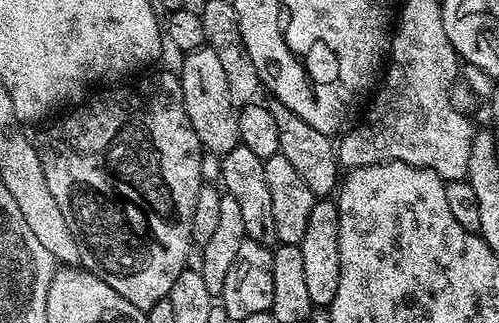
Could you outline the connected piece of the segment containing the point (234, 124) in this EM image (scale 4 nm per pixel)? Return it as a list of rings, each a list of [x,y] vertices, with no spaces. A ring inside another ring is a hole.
[[[208,46],[184,53],[185,60],[179,71],[183,86],[183,106],[187,106],[187,118],[191,118],[191,127],[199,134],[199,142],[206,153],[214,156],[226,156],[241,143],[239,138],[239,108],[231,102],[227,90],[227,74],[219,63],[219,54]]]

